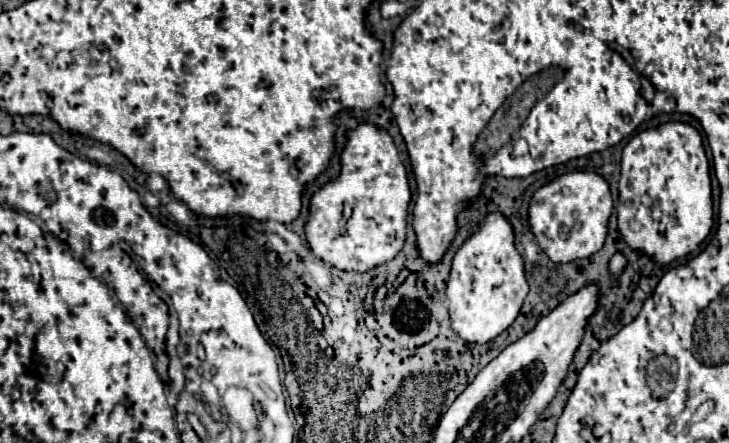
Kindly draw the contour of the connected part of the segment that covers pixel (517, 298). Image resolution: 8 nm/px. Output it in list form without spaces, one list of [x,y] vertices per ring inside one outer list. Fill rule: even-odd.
[[[486,218],[472,238],[468,238],[454,256],[448,280],[450,326],[466,342],[486,344],[502,334],[518,316],[528,294],[522,256],[514,248],[514,232],[506,218]]]

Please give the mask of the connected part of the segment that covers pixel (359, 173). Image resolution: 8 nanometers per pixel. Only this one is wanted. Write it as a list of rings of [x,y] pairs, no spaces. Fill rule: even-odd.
[[[360,124],[356,130],[348,134],[348,144],[342,152],[342,172],[338,180],[324,184],[310,200],[310,218],[306,222],[306,238],[308,244],[320,260],[332,264],[338,270],[348,272],[366,272],[370,268],[376,268],[388,260],[392,260],[404,246],[406,240],[406,214],[408,214],[408,202],[410,202],[410,186],[406,168],[400,160],[400,152],[394,146],[390,134],[386,134],[380,128],[374,128],[372,124]],[[342,204],[352,204],[352,216],[342,226]]]

